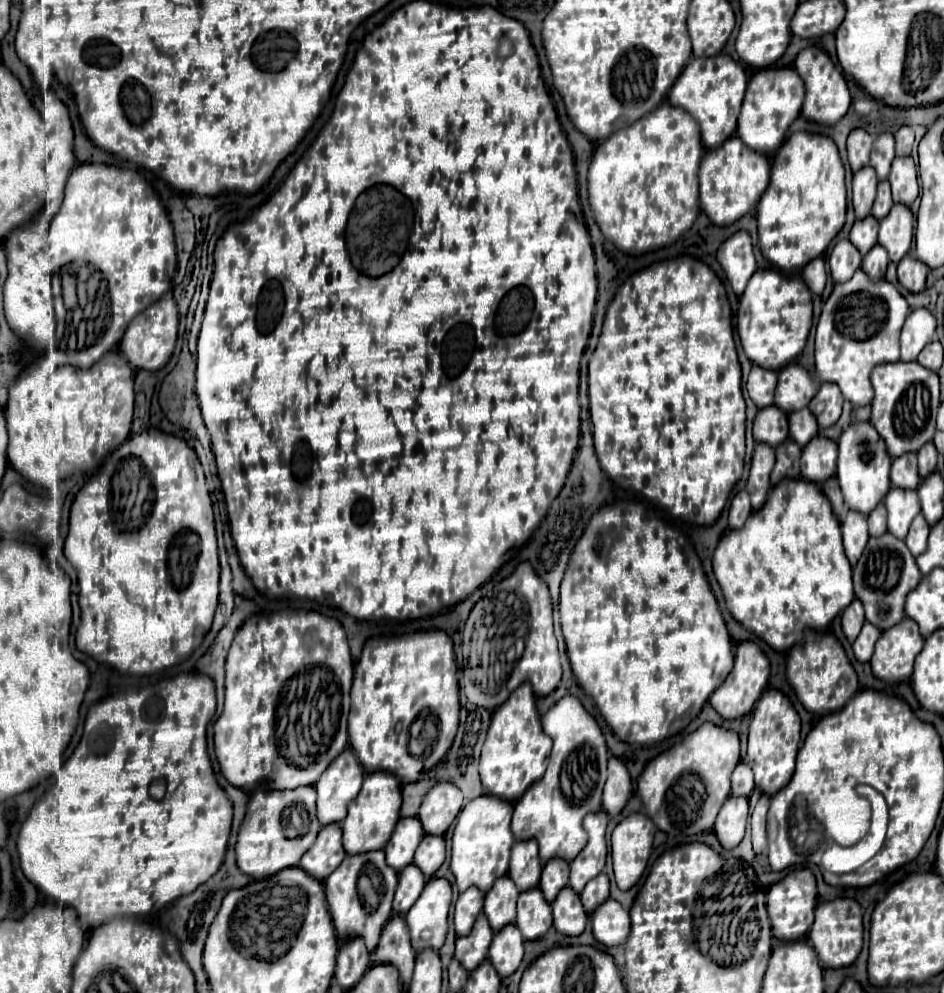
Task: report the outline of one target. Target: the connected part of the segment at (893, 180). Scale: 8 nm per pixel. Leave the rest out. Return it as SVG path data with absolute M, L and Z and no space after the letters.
M895 158L889 174L889 184L893 192L893 202L911 206L919 196L919 182L915 164L911 158Z

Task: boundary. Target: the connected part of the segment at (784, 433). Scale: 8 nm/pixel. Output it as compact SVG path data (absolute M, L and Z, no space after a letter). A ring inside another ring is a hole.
M767 406L759 410L753 424L753 438L755 442L763 442L769 444L771 448L777 448L781 442L789 438L787 414L775 406Z

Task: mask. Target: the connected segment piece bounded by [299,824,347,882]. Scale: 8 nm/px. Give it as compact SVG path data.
M329 824L319 832L317 842L303 854L299 868L323 882L343 862L345 856L347 854L341 846L341 828L339 824Z

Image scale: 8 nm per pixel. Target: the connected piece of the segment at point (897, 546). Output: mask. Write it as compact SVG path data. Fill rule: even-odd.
M889 532L879 538L869 538L869 544L859 558L857 566L853 568L853 586L855 586L855 598L861 600L865 608L867 622L875 624L881 632L893 628L905 618L905 598L911 590L917 588L921 580L921 572L915 564L915 558L911 556L909 548L903 540L891 536Z

